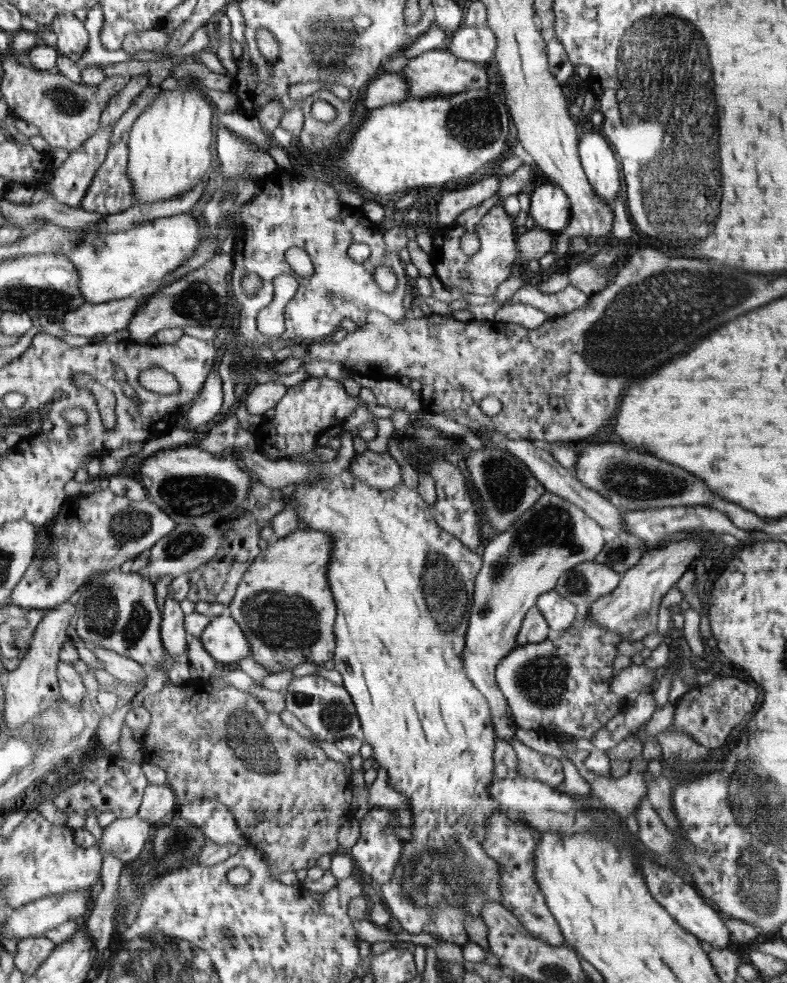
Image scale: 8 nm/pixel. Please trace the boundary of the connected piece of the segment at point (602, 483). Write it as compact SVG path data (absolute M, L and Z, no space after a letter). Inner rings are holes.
M612 442L580 444L577 452L574 477L591 490L598 491L620 512L666 506L707 505L716 501L712 500L714 494L692 474L688 476L682 468L672 468L670 464L656 460L654 456L632 452Z

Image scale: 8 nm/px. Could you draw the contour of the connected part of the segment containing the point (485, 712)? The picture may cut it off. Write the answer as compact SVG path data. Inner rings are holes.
M309 377L295 386L287 387L286 394L276 404L280 410L280 414L274 416L272 422L272 432L270 432L270 440L266 444L266 452L264 456L268 456L270 462L278 462L278 460L290 460L290 458L298 458L302 456L302 460L312 464L312 476L314 481L310 478L310 483L300 484L290 488L290 492L286 493L287 507L294 508L297 511L297 518L299 519L299 527L303 530L318 530L333 539L334 550L330 555L329 564L327 567L327 579L330 590L334 597L336 605L336 618L333 626L333 634L335 638L336 652L333 660L335 669L342 675L343 687L350 694L356 714L359 716L361 724L361 737L372 746L372 756L379 764L381 771L387 777L387 786L395 792L404 794L408 798L408 806L412 812L412 839L406 841L405 852L403 852L402 860L395 870L394 879L390 879L388 883L382 884L380 892L386 900L388 908L390 908L391 916L398 919L401 926L409 933L420 934L434 934L438 936L438 940L442 942L453 942L458 946L463 947L469 942L470 936L466 932L466 910L470 908L468 898L474 898L478 904L482 902L498 902L502 904L502 893L498 887L498 863L490 858L482 847L482 840L486 836L486 822L501 810L500 803L494 799L490 799L489 788L494 782L494 753L497 748L496 726L493 724L492 707L489 705L488 699L478 687L474 686L473 679L466 674L465 662L462 659L462 654L466 649L466 638L469 631L469 620L472 616L472 592L474 590L474 578L477 578L478 570L483 566L483 559L480 556L480 551L472 551L466 547L462 542L459 542L452 534L445 532L435 522L434 510L425 502L423 496L416 489L411 489L402 482L400 485L392 488L392 490L381 490L380 487L370 487L366 483L362 483L348 467L345 468L341 476L334 476L334 478L320 479L320 468L324 466L324 460L316 453L317 437L320 436L324 430L342 424L356 406L356 400L346 394L346 390L342 388L339 380L328 377L314 378ZM288 406L288 446L286 446L286 414L284 408Z

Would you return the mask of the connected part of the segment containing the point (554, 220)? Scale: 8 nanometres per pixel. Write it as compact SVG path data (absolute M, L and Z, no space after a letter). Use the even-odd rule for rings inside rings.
M535 181L531 194L529 217L537 229L557 234L572 220L572 203L568 195L555 183Z

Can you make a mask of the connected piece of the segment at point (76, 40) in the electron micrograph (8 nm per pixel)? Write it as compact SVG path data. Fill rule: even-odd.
M72 12L58 14L48 29L58 35L56 50L59 55L69 57L72 53L82 55L86 51L88 32L84 23L80 22Z

